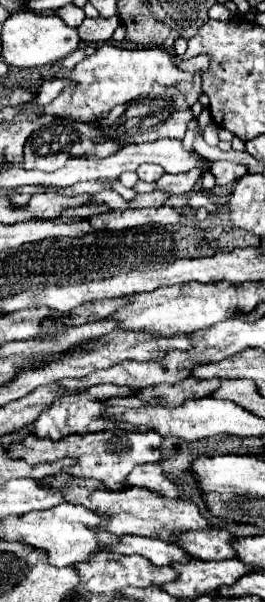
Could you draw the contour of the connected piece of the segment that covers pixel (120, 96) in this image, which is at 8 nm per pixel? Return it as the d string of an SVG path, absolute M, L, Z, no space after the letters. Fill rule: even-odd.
M101 45L91 57L85 57L73 71L59 71L57 77L73 79L77 85L73 89L65 87L59 93L59 97L53 99L49 105L41 107L41 111L47 115L57 115L57 117L85 121L85 123L107 117L115 105L123 105L123 103L131 103L133 99L147 97L155 83L163 87L173 87L179 81L193 79L191 73L185 73L177 67L173 55L165 49L159 47L119 49L113 45Z

